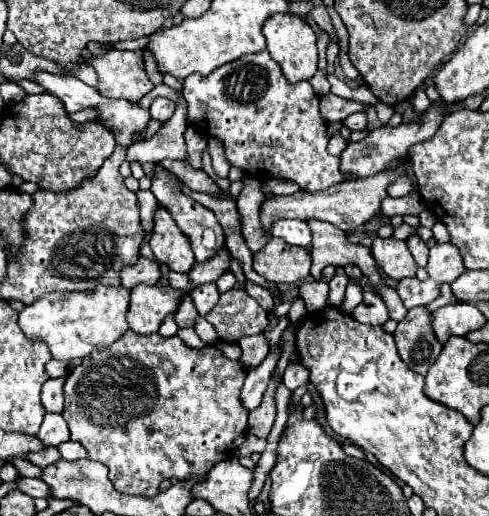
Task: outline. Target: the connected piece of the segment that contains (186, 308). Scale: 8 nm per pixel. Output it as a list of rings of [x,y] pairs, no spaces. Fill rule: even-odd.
[[[184,294],[184,296],[180,298],[180,306],[178,306],[178,310],[176,310],[176,316],[174,316],[176,324],[178,324],[180,328],[194,326],[198,316],[200,316],[200,314],[198,314],[198,310],[196,310],[196,306],[194,306],[194,302],[192,302],[190,294]]]

